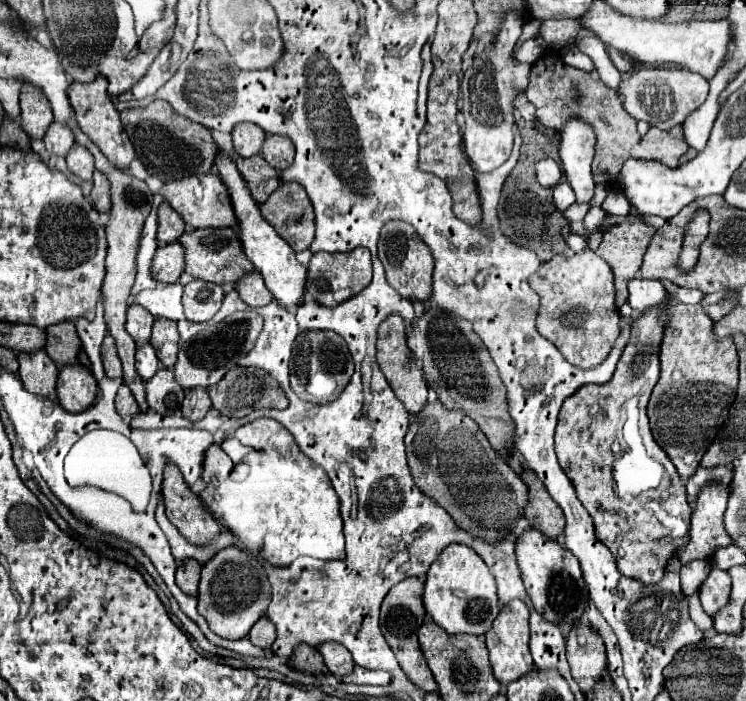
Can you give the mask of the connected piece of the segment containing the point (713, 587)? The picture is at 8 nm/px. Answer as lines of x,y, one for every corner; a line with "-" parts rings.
712,568
704,584
700,586
700,600
706,614
714,616
722,606
728,604
730,598
730,576
720,568

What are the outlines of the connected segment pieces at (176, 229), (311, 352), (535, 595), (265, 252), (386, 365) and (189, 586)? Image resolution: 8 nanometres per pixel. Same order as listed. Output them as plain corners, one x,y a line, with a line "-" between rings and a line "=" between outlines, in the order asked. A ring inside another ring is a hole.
162,202
158,206
158,242
160,244
170,244
182,232
184,232
182,216
176,210
172,210
168,202
=
308,330
308,332
300,332
296,342
294,342
294,350
292,350
292,360
290,360
290,384
292,384
292,390
302,398
302,400
310,400
310,402
316,402
316,404
324,404
326,400
320,400
320,398
314,398
306,392
306,382
308,382
308,376
310,374
316,374
316,372
328,372
336,378
336,392
340,394
344,390
344,386
350,382
352,374
354,374
354,362
350,358
350,352
348,352
348,346
346,342
336,334
336,332
330,332
330,330
=
528,528
516,538
516,562
526,592
538,614
558,626
570,628
582,616
584,604
588,602
588,590
582,578
578,558
556,540
544,536
534,528
=
218,150
216,154
216,168
218,168
218,176
224,182
224,186
228,188
236,218
238,218
238,238
242,242
242,248
248,256
248,260
254,264
254,268
264,276
266,288
274,294
274,298
286,306
286,308
294,308
302,302
304,296
304,282
306,282
306,268
296,260
294,250
284,242
284,238
278,236
278,232
262,218
260,214
260,206
254,202
242,174
238,172
234,158
222,154
=
392,314
390,318
386,318
380,324
380,328
378,328
378,364
380,364
380,370
384,372
388,384
392,386
394,394
404,402
406,410
416,414
426,404
428,388
426,388
422,370
418,368
416,360
412,358
412,354
410,354
410,350
406,346
406,330
404,328
406,326
404,326
404,320
402,320
400,314
=
186,560
176,570
176,584
184,594
196,596
198,594
198,582
200,582
200,564
196,560

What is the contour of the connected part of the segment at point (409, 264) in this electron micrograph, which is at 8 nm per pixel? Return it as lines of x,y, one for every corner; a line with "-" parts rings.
394,220
394,222
386,222
386,226
382,226
380,230
380,238
378,238
378,256
384,264
386,270
386,278
390,282
390,286
394,286
404,298
410,300
428,300
430,290
432,290
432,254
430,248
422,242
422,238
418,236
418,232
414,230
414,226
402,222
402,220

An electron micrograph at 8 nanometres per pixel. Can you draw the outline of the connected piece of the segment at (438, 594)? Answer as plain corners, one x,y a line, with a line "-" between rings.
450,544
440,552
428,570
424,606
426,614
448,634
464,632
482,636
500,612
496,598
496,580
484,560
470,546

